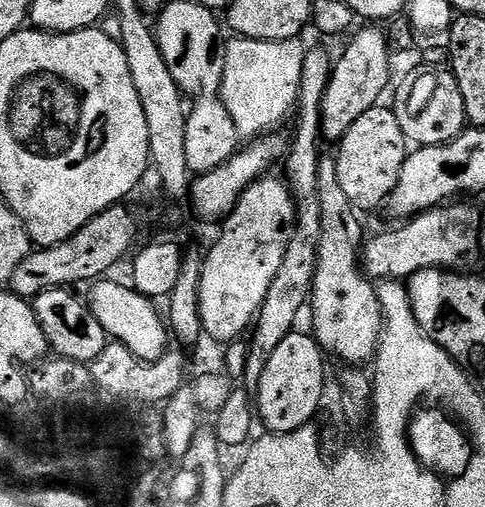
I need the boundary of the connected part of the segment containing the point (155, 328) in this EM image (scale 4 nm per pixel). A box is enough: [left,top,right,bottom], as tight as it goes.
[89,277,169,363]

